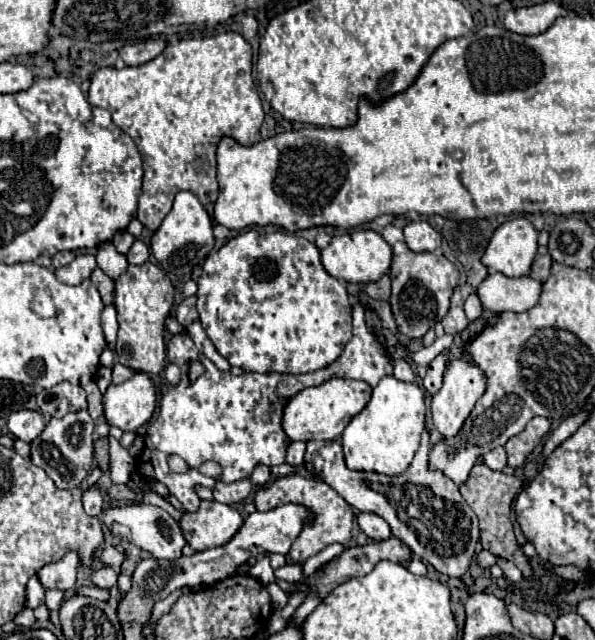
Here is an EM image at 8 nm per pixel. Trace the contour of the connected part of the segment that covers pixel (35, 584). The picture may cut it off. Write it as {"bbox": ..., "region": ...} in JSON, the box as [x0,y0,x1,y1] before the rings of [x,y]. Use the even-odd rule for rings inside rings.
{"bbox":[27,576,45,608],"region":[[[31,576],[27,584],[27,606],[37,608],[39,604],[43,604],[43,600],[45,600],[45,588],[43,584],[39,584],[37,576]]]}

